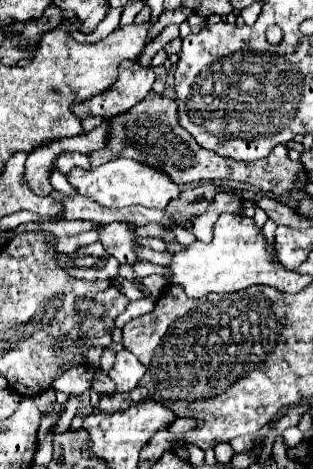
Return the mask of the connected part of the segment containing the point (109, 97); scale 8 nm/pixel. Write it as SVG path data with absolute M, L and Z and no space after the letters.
M124 61L118 73L118 81L100 95L94 95L82 103L74 105L74 111L80 119L86 117L102 117L112 119L120 113L126 113L136 103L144 101L150 93L156 75L150 67L138 65L138 61Z

